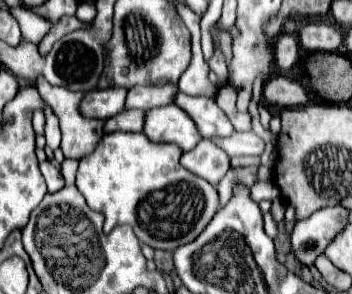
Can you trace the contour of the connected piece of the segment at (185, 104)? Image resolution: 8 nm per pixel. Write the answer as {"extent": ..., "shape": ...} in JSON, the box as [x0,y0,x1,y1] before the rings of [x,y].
{"extent":[174,92,234,139],"shape":[[[178,92],[174,98],[174,104],[194,120],[194,124],[198,126],[198,132],[205,139],[230,136],[234,131],[228,116],[216,106],[212,98],[188,96],[184,92]]]}

